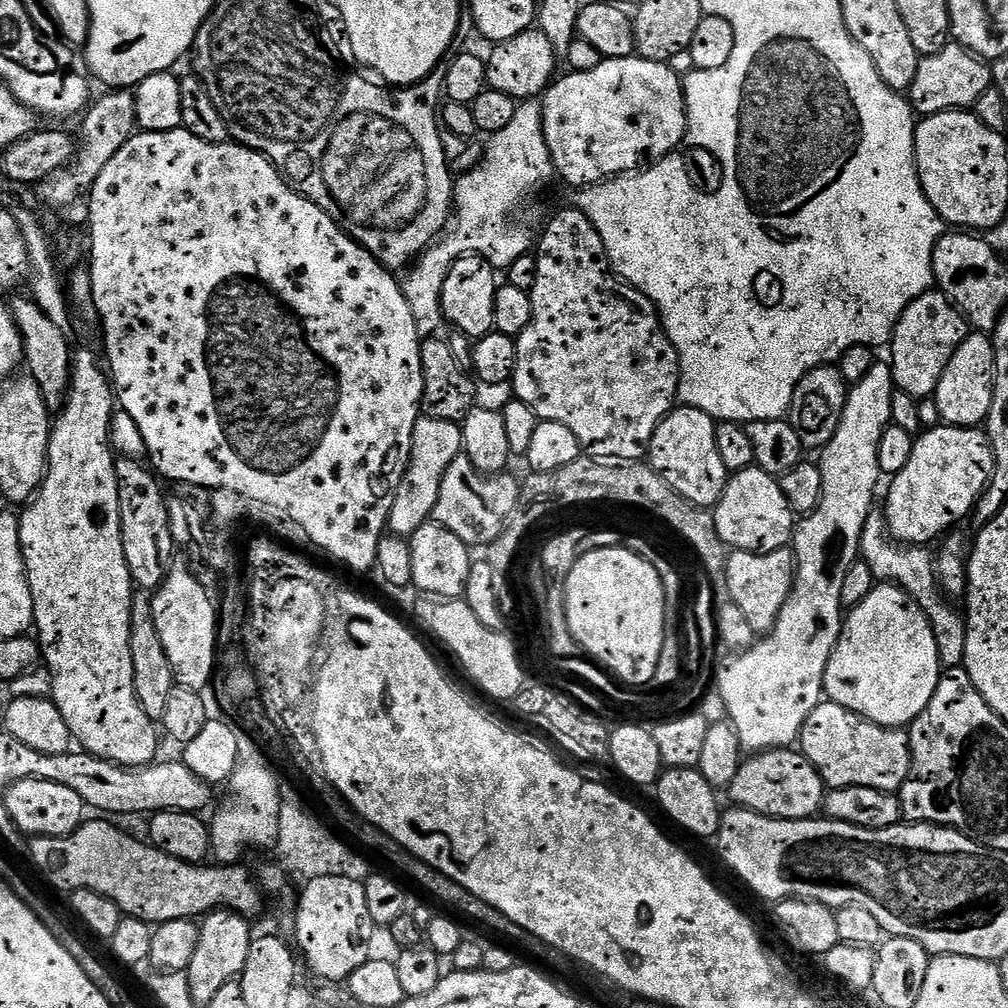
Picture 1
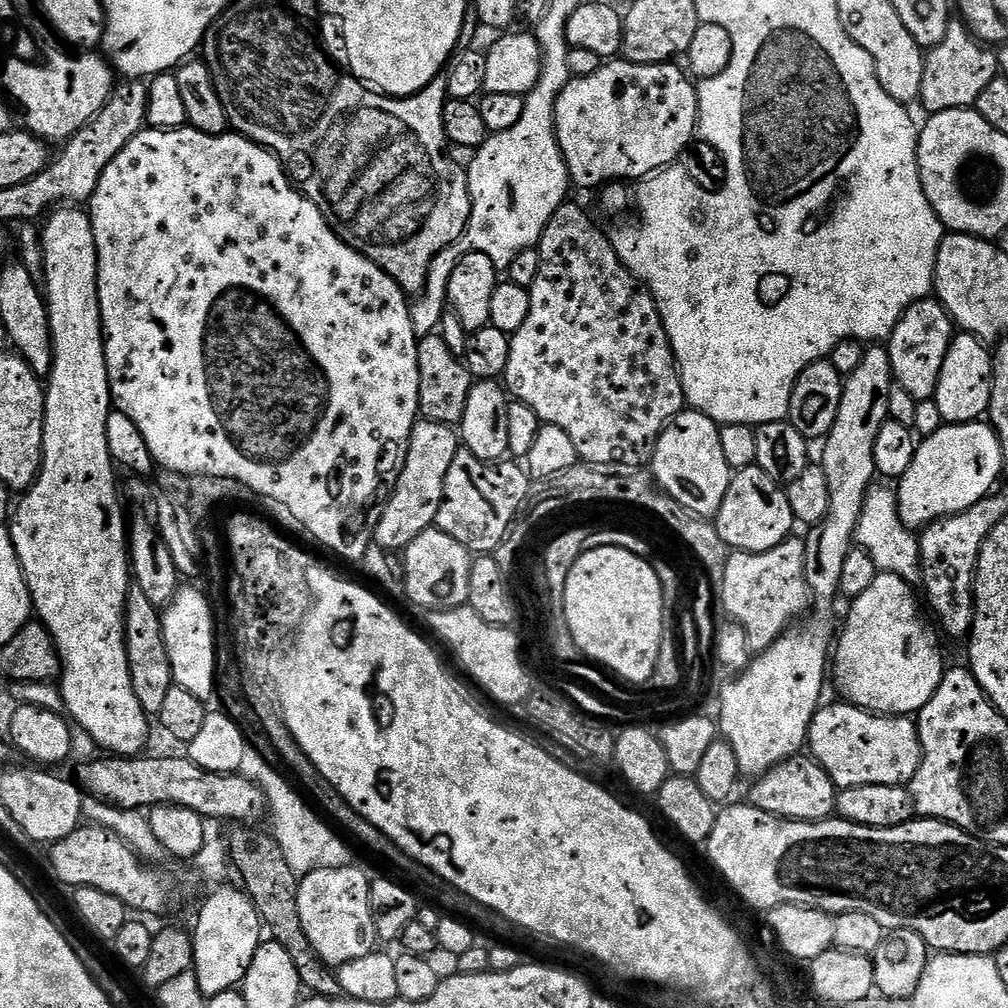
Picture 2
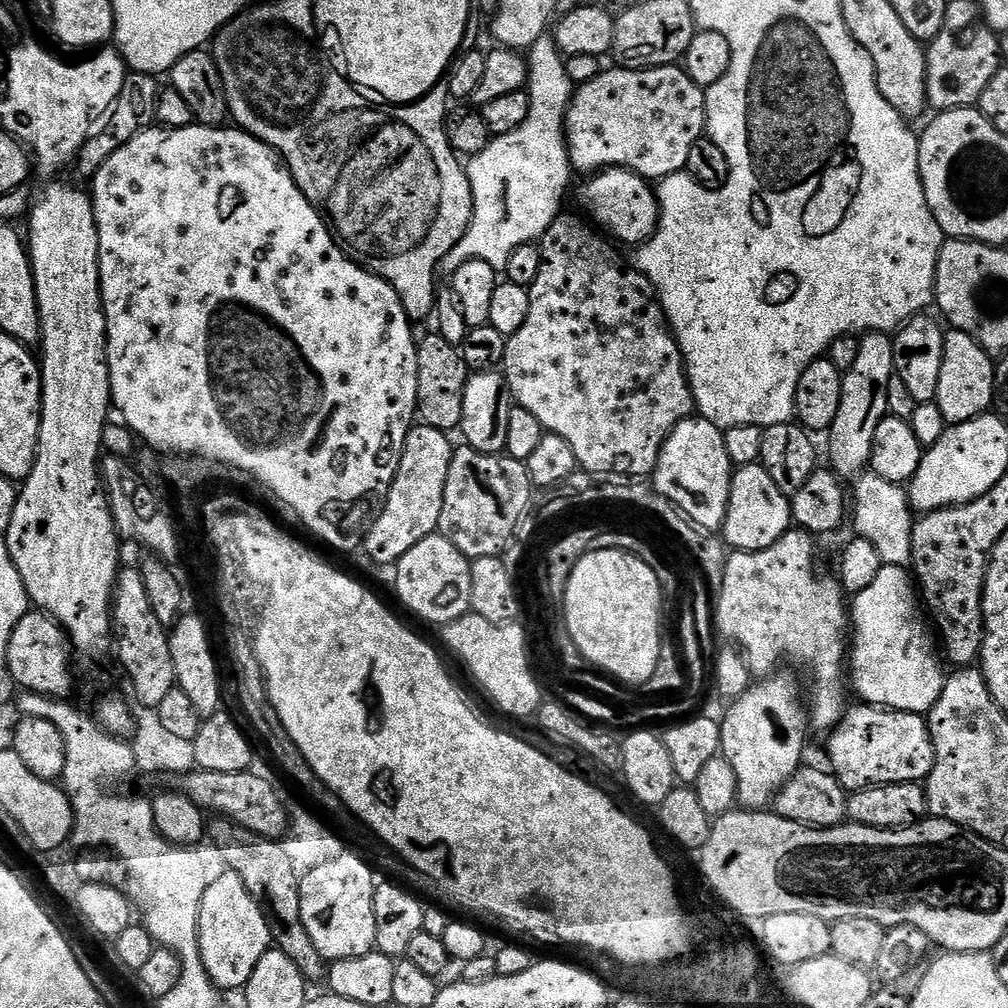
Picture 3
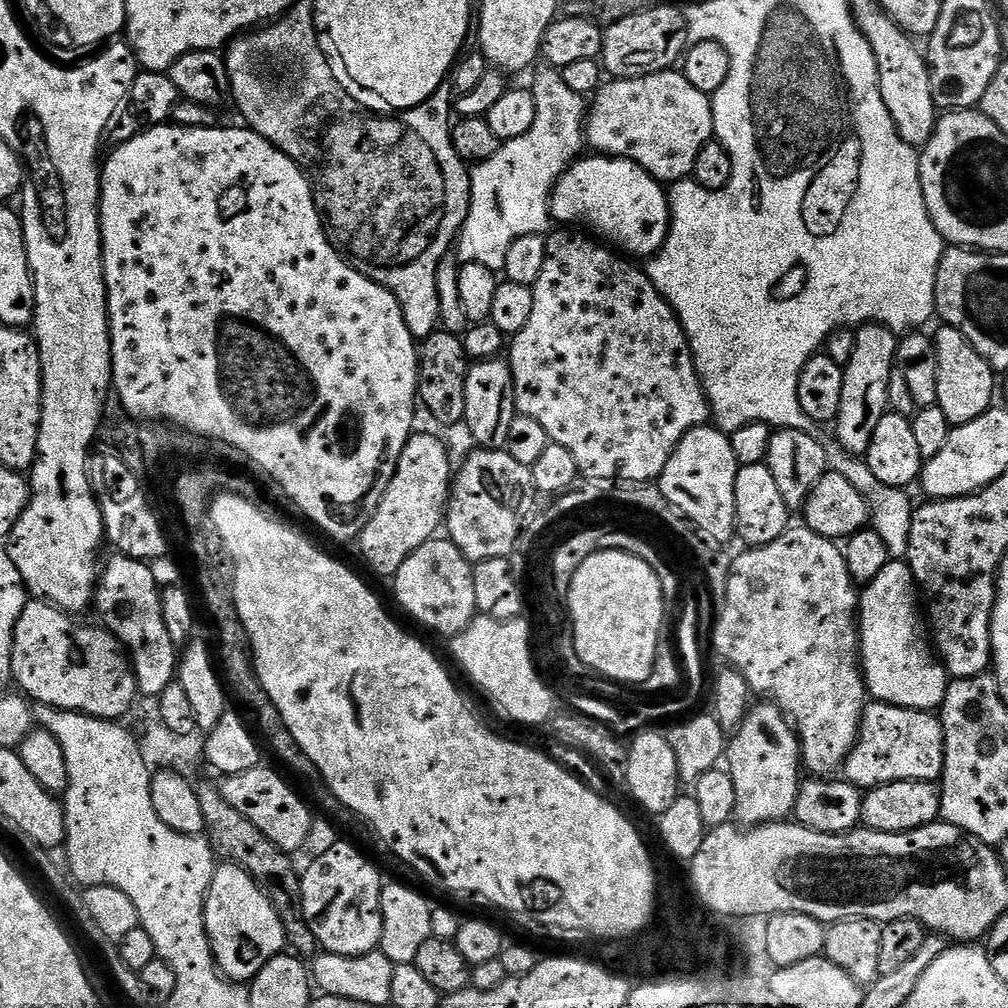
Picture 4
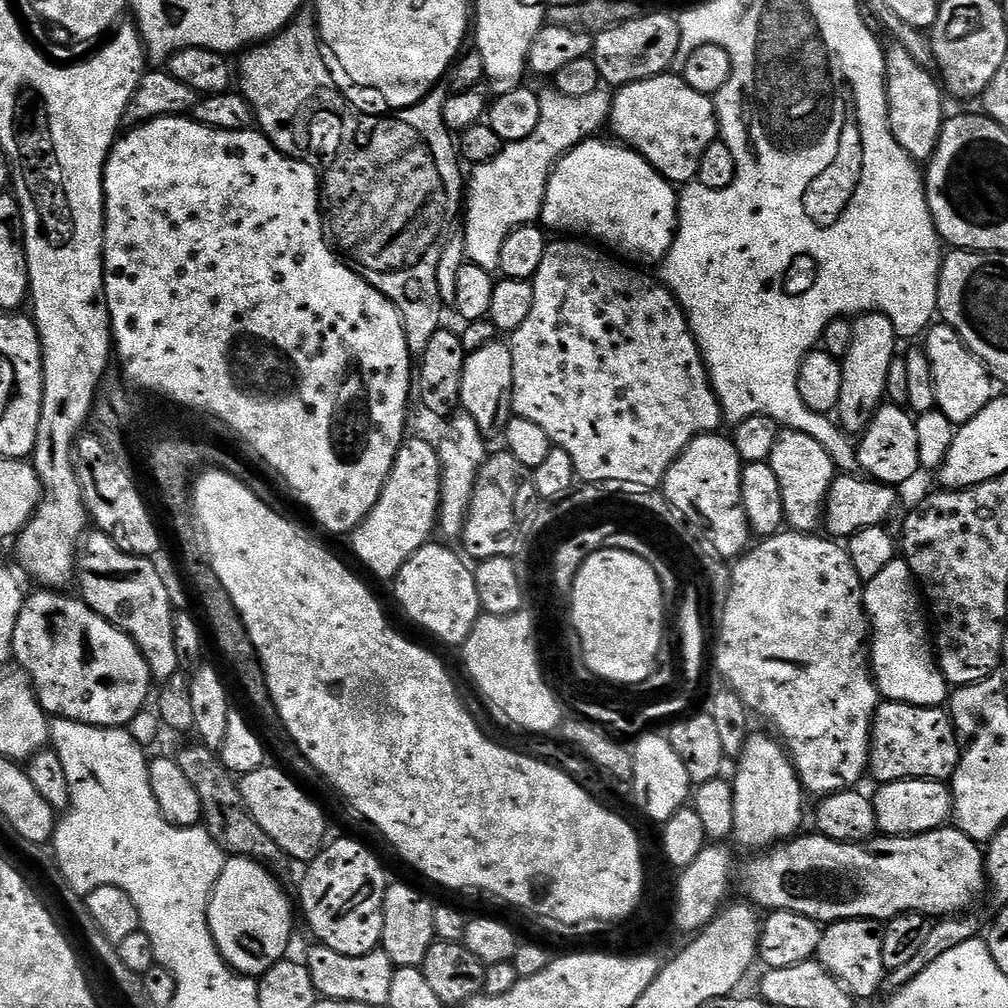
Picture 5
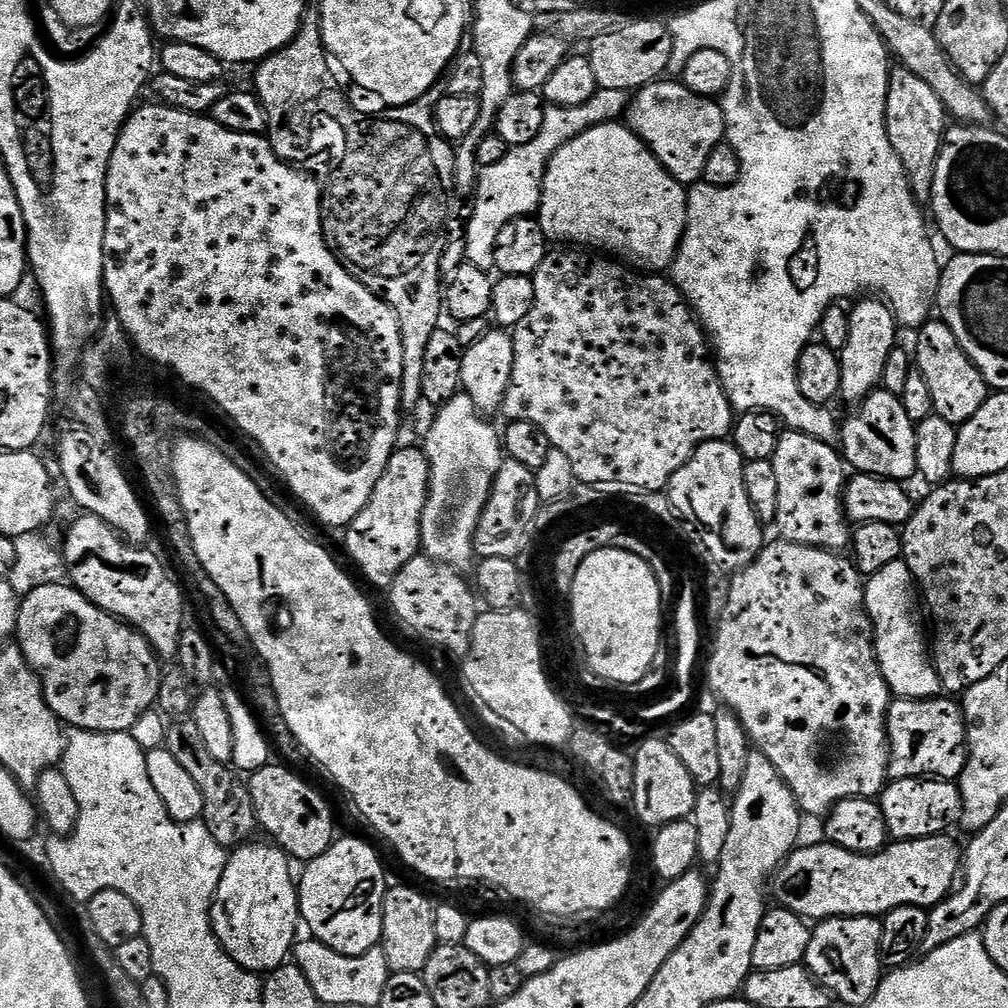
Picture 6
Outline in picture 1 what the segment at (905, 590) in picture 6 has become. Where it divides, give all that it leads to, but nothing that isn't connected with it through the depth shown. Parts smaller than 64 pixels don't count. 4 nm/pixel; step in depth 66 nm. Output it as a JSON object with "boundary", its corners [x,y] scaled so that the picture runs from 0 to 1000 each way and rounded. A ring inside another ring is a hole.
{"boundary":[[[870,578],[863,589],[859,589],[859,593],[854,599],[850,599],[848,603],[840,608],[839,614],[836,616],[833,625],[833,635],[829,638],[829,644],[825,646],[823,657],[817,666],[817,690],[822,695],[831,700],[839,700],[839,704],[847,704],[847,708],[851,708],[855,712],[859,712],[868,718],[874,718],[876,722],[897,722],[904,719],[906,714],[911,712],[911,708],[915,708],[915,704],[919,704],[919,700],[923,696],[923,692],[927,692],[927,685],[933,676],[935,660],[933,650],[931,649],[931,637],[927,625],[921,616],[921,610],[911,601],[911,597],[894,583],[890,583],[888,579]]]}

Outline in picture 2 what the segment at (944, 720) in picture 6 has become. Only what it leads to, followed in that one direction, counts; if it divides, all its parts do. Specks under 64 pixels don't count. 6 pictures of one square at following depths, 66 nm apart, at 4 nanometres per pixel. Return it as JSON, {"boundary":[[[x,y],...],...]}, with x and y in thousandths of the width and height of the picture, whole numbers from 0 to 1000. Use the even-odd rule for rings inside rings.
{"boundary":[[[818,697],[810,703],[801,736],[805,753],[815,759],[830,783],[904,779],[915,756],[910,715],[901,710],[874,710],[847,698],[832,697]]]}

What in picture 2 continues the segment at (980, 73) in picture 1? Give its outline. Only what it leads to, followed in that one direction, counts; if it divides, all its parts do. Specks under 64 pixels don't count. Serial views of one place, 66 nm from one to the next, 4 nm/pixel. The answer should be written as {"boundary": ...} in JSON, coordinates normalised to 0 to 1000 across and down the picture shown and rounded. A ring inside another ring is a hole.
{"boundary":[[[945,19],[941,23],[938,38],[935,38],[935,42],[931,42],[931,46],[924,48],[918,55],[912,102],[917,103],[918,112],[921,113],[947,107],[964,107],[970,93],[978,89],[988,74],[990,68],[987,51],[969,40],[955,19]]]}

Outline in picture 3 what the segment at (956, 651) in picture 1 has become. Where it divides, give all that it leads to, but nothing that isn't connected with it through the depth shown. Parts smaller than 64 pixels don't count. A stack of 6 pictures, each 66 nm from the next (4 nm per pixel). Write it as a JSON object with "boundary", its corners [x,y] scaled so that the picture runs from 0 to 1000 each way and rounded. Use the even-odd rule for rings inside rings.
{"boundary":[[[864,466],[854,468],[848,480],[847,511],[843,516],[843,520],[849,523],[848,531],[859,534],[859,538],[863,538],[871,545],[877,561],[886,560],[892,563],[901,563],[905,558],[907,505],[901,497],[900,483],[879,478],[879,474],[871,474],[871,470]]]}

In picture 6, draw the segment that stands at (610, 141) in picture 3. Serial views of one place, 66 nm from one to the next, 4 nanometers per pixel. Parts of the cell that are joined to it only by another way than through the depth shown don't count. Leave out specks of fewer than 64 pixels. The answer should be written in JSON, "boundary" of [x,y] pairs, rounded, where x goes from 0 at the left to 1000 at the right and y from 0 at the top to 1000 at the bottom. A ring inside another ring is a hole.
{"boundary":[[[653,78],[626,96],[621,123],[674,183],[693,183],[704,149],[719,142],[718,109],[709,98],[688,93],[674,78],[663,78]]]}

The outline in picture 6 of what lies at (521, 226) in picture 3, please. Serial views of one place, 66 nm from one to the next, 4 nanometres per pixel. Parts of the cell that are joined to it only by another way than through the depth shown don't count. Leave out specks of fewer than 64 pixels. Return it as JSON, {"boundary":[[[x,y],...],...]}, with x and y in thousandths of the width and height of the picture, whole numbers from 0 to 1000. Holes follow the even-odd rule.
{"boundary":[[[595,87],[589,97],[585,97],[585,101],[577,101],[575,105],[544,105],[538,129],[534,129],[534,134],[527,141],[522,141],[522,145],[505,147],[498,161],[476,167],[468,214],[464,218],[462,232],[463,261],[474,264],[479,270],[487,271],[492,264],[490,248],[494,232],[498,232],[498,224],[502,224],[502,220],[510,220],[510,216],[528,214],[535,207],[536,193],[540,190],[540,171],[550,153],[558,149],[562,141],[573,137],[573,133],[594,123],[614,120],[622,112],[624,102],[624,92]]]}

